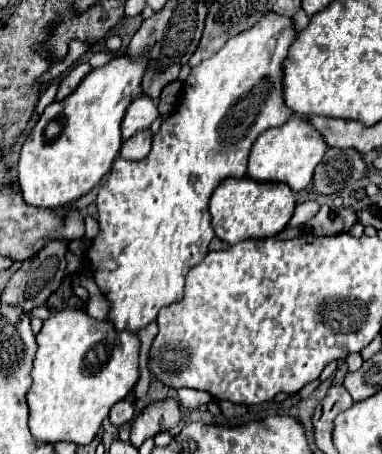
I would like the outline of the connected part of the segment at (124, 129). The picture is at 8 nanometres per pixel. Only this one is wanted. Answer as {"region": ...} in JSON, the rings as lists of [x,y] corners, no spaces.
{"region":[[[145,95],[135,99],[127,111],[125,111],[125,117],[123,117],[123,125],[121,125],[121,135],[123,135],[123,141],[127,141],[131,135],[135,135],[139,129],[147,129],[151,127],[151,123],[157,119],[159,111],[157,111],[157,105],[153,99],[147,99]]]}

